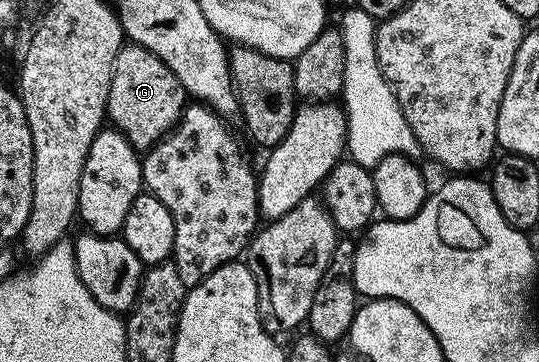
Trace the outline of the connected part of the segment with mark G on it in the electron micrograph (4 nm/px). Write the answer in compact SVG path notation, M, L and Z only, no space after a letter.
M135 44L121 46L112 73L106 118L115 129L123 132L126 140L130 140L130 144L135 146L137 151L147 151L157 142L162 141L184 115L185 105L186 95L178 76L174 76L174 72L170 72L170 68L166 68L166 64L162 60L158 60L158 56L154 56L154 52L150 52L145 46Z

